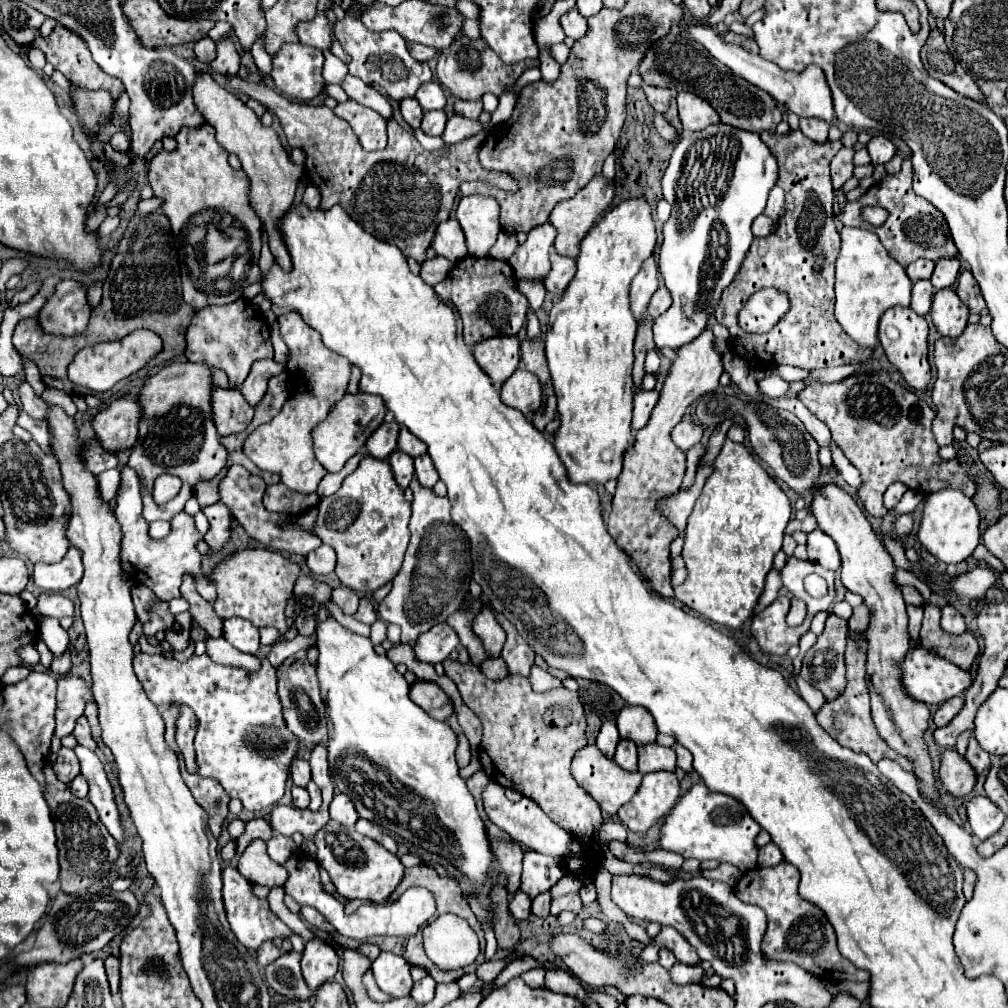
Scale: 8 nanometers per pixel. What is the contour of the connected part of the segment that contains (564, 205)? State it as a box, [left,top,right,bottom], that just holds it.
[550,174,616,260]

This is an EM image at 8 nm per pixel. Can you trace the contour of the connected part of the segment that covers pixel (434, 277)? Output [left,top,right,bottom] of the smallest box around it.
[422,256,454,284]

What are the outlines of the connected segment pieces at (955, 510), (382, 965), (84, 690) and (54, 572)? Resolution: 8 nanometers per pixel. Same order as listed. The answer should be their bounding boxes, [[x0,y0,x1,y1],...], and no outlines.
[[918,490,980,564],[372,956,414,998],[56,676,92,738],[34,546,82,592]]

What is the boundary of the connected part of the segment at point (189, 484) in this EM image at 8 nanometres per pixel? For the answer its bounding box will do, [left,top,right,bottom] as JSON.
[128,362,228,522]

